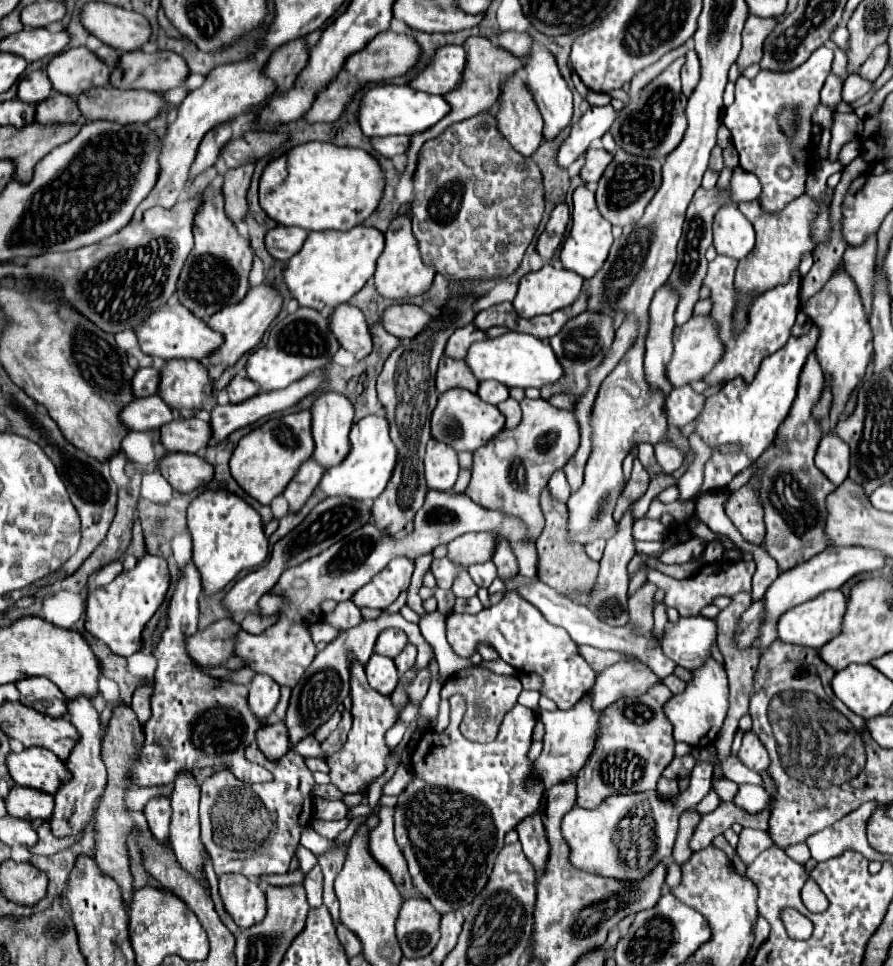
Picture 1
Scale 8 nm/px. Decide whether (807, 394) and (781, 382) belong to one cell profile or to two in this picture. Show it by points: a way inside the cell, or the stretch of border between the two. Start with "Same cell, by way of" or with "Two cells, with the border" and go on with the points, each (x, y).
Two cells, with the border (759, 460), (762, 454), (772, 447), (774, 440), (777, 439), (779, 427), (789, 416), (792, 404), (796, 399), (800, 374), (809, 353), (815, 351)

